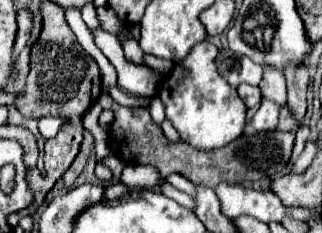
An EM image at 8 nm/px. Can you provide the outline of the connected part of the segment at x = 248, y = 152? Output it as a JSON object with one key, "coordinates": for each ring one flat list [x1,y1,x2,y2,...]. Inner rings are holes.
{"coordinates":[[101,97,99,103,103,105,103,109,111,109,115,113,115,125,119,125,125,131,125,141,135,163,149,163,157,167,161,175,169,175,177,171,185,175,193,185,205,185,215,189,219,181,245,183,245,181,261,181,263,177,275,177,289,163,291,151,293,151,295,135,283,133,279,129,267,131,267,133,255,133,249,137,241,135,239,139,231,141,227,147,221,147,217,151,199,151,187,143,169,143,161,127,153,123,149,109,123,107,109,97]]}

